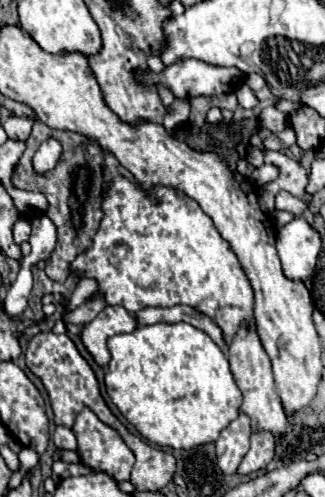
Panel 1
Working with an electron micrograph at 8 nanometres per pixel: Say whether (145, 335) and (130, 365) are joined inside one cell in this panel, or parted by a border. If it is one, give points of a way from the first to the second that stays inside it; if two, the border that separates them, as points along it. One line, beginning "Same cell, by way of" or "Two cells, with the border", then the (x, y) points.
Same cell, by way of (140, 336), (134, 360)

